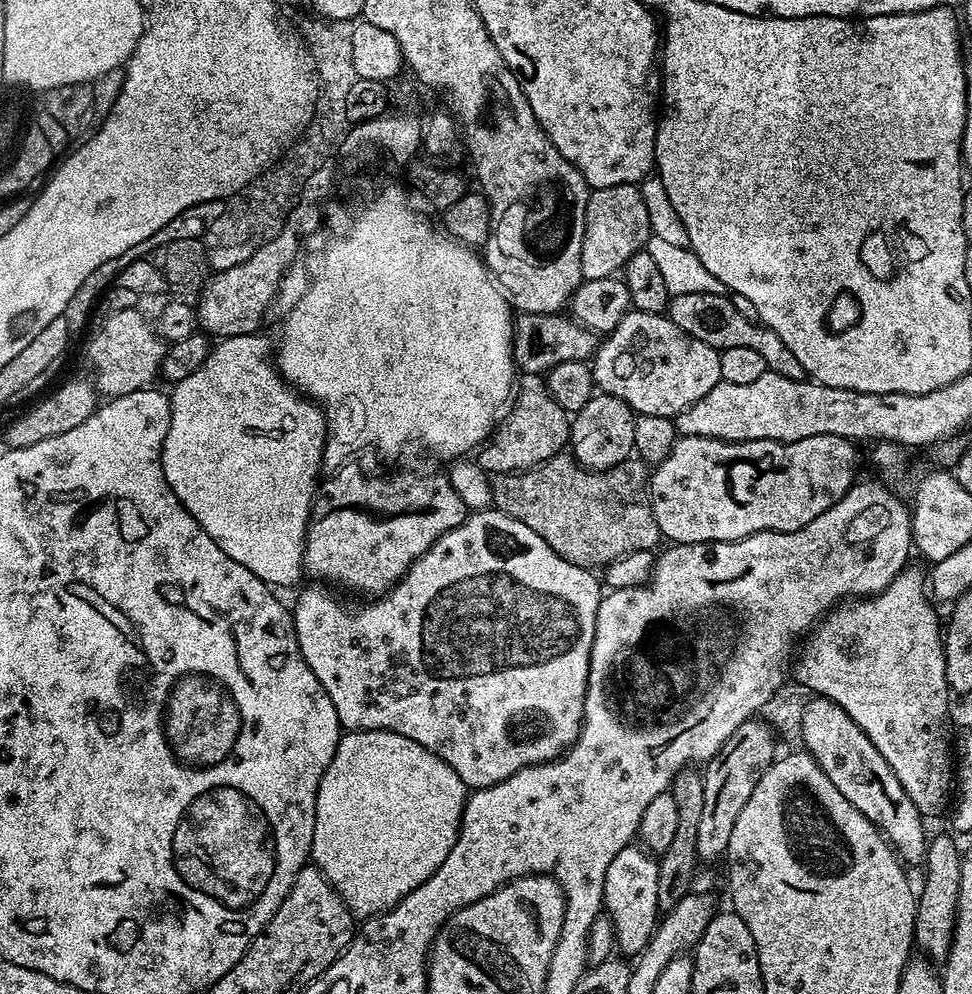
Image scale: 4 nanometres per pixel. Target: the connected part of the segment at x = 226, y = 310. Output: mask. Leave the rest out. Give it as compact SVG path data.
M301 207L299 211L292 216L293 226L287 232L283 232L282 236L270 236L262 242L262 250L252 254L246 262L239 263L238 266L232 266L229 270L224 270L211 275L203 285L204 292L200 296L200 301L195 301L196 319L199 327L209 335L218 338L225 336L244 336L253 335L259 328L268 308L271 306L277 292L280 288L282 280L278 277L278 270L288 262L288 258L292 256L294 248L300 245L301 240L298 232L302 230L312 229L312 224L316 224L315 217L317 211L313 207Z

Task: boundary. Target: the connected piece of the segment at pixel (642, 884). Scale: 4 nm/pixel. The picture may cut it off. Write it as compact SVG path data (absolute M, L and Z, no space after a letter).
M629 846L618 850L614 862L610 862L604 879L604 904L612 904L606 914L612 919L612 930L616 937L616 948L624 951L628 958L641 952L658 923L658 870L657 857L643 847Z

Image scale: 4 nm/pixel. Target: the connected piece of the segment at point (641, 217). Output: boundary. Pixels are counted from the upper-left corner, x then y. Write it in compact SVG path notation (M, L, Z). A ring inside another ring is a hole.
M623 184L593 189L587 202L583 230L583 279L593 280L616 276L628 263L630 257L647 247L650 236L649 215L637 185Z

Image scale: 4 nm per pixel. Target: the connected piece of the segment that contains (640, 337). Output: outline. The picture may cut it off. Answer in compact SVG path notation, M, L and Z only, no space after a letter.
M629 310L616 329L601 339L590 367L597 389L603 395L622 398L622 402L629 404L632 411L641 416L658 414L675 418L694 406L694 402L706 398L706 394L710 394L710 390L720 383L719 360L720 352L717 349L706 346L706 342L698 342L698 338L686 334L686 330L678 330L667 315Z

